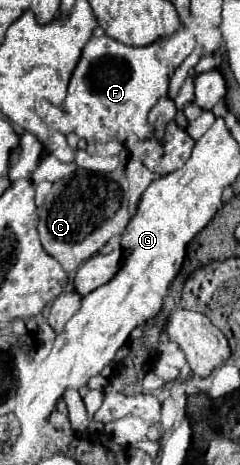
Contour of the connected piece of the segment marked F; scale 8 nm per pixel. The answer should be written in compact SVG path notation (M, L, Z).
M179 24L175 34L157 38L147 46L129 46L105 34L91 38L83 46L71 72L65 102L61 106L53 106L39 100L35 110L51 130L75 134L77 138L93 144L107 144L109 140L125 144L129 134L137 140L151 140L153 132L149 128L147 114L161 98L165 98L169 76L195 50L195 46L197 38L185 24Z

